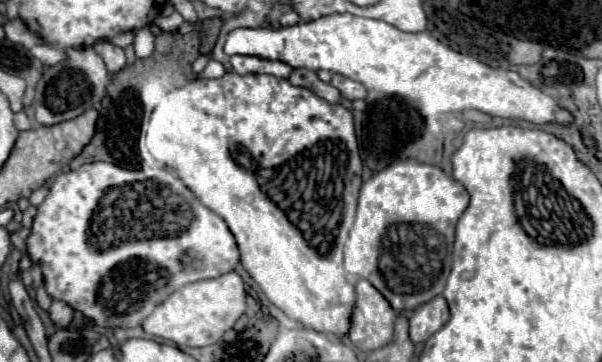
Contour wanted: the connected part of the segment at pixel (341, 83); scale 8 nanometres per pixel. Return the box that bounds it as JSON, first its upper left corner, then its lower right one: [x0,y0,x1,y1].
[330,74,368,100]

